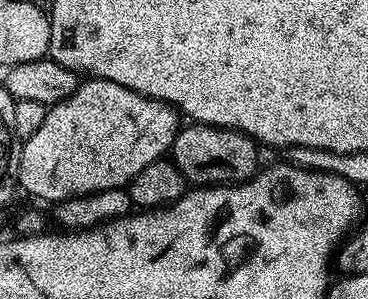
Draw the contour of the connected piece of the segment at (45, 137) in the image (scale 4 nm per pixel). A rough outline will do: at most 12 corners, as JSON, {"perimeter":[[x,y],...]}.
{"perimeter":[[85,79],[21,143],[51,202],[127,188],[171,149],[171,104]]}

